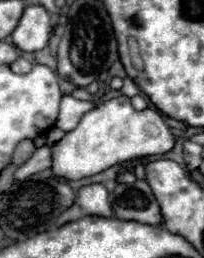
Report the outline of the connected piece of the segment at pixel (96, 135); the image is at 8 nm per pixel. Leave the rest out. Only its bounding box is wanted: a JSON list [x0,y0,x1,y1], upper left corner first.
[53,96,175,180]

